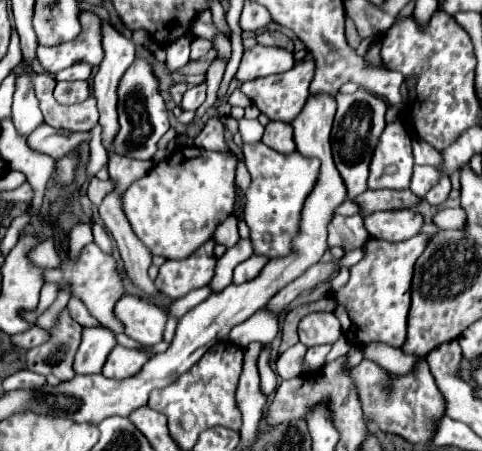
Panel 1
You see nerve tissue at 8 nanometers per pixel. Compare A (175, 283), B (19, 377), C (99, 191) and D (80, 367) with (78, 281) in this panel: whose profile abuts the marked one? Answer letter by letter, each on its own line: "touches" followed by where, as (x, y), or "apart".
A: apart
B: apart
C: apart
D: touches (109, 328)

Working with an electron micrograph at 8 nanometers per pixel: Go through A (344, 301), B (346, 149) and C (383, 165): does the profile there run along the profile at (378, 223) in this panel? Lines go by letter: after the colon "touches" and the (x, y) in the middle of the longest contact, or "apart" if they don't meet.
A: touches (394, 241)
B: apart
C: apart

